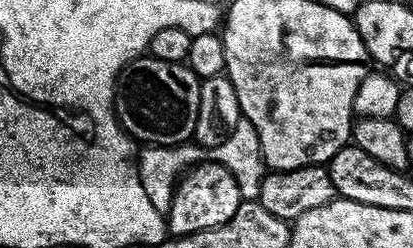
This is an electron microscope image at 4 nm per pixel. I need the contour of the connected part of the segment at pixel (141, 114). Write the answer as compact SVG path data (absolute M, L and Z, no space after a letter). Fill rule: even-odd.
M150 55L136 57L120 73L115 87L115 117L119 126L147 147L188 144L195 136L200 84L200 77L182 61L162 61Z

